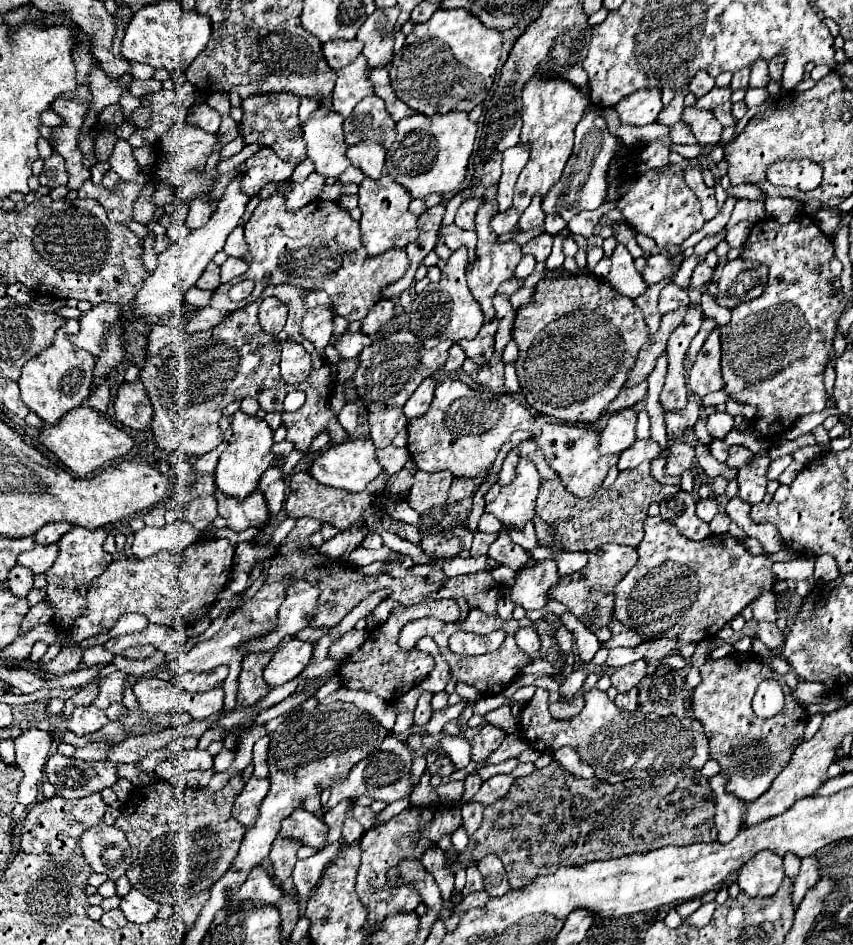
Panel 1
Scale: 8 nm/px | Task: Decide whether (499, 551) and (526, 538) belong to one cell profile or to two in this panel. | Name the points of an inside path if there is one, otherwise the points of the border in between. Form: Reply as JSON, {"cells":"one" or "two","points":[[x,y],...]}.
{"cells":"two","points":[[505,529],[505,531],[510,535],[510,538],[512,538],[512,540],[517,545],[522,546],[524,550],[528,551]]}

